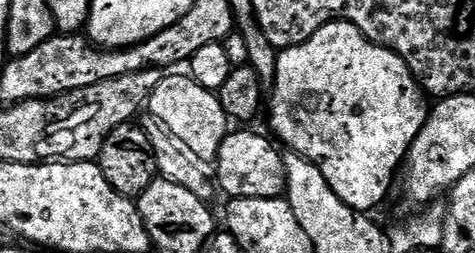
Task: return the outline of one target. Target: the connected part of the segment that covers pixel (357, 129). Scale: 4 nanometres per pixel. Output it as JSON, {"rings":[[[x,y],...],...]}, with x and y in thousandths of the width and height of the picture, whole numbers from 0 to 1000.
{"rings":[[[699,83],[634,178],[613,178],[581,213],[581,324],[568,344],[560,399],[560,462],[564,447],[564,478],[581,522],[579,553],[600,593],[661,644],[703,771],[756,842],[781,846],[781,826],[815,787],[825,696],[832,684],[836,696],[848,656],[859,585],[901,482],[903,443],[897,372],[855,245],[829,202],[787,174],[735,83]]]}

